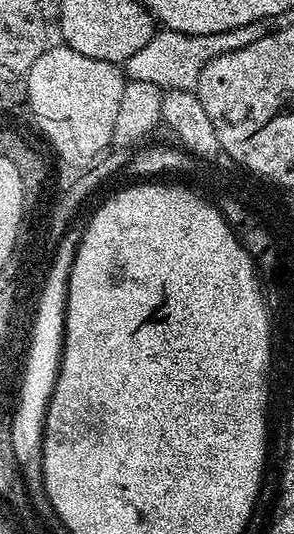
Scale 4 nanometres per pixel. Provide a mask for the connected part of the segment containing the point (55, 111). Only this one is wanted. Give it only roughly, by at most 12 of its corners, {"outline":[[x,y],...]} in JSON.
{"outline":[[51,44],[25,79],[29,110],[112,144],[116,63]]}

